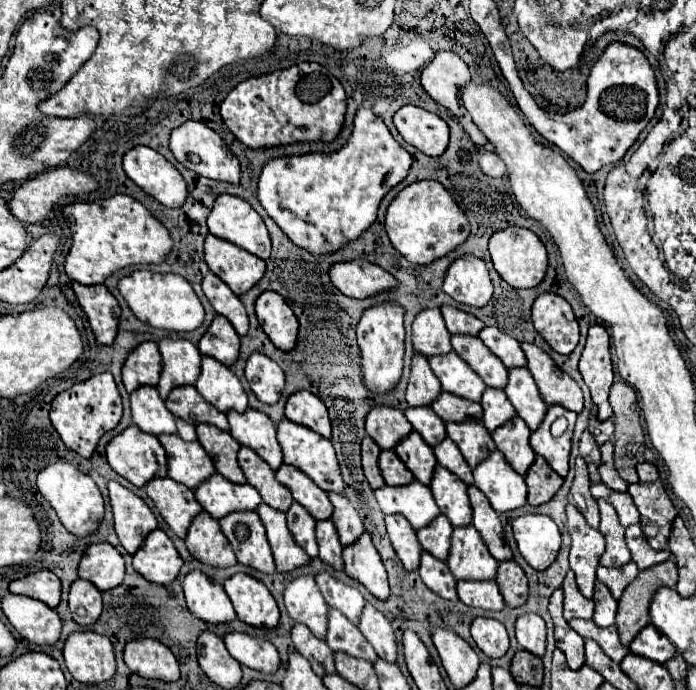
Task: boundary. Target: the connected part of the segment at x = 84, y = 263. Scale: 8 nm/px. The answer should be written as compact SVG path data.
M116 194L110 198L100 198L96 202L74 202L64 206L62 218L66 220L70 232L72 232L72 246L66 256L64 270L70 280L92 286L92 284L102 284L112 272L130 266L130 264L158 264L166 258L166 254L172 248L172 238L168 230L132 196L126 194Z

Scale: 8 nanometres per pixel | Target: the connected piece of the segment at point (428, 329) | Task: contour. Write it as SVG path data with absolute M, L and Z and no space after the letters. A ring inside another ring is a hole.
M438 308L422 310L414 324L412 324L412 344L414 350L424 356L448 354L450 348L450 334L446 332L444 318Z

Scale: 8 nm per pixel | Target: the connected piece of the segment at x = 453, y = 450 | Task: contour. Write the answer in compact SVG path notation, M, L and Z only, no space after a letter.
M450 438L442 440L440 444L436 444L434 446L434 454L436 454L438 464L442 464L450 472L454 472L462 482L472 484L472 468L468 466L468 462L464 460L462 452L458 450L458 446Z

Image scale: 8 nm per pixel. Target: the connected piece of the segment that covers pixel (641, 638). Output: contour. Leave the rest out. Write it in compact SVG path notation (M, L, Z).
M648 624L632 640L630 652L638 654L638 656L644 656L644 658L650 658L658 664L664 664L676 654L676 648L672 646L672 642L668 642L668 638L662 632L658 632L652 624Z

